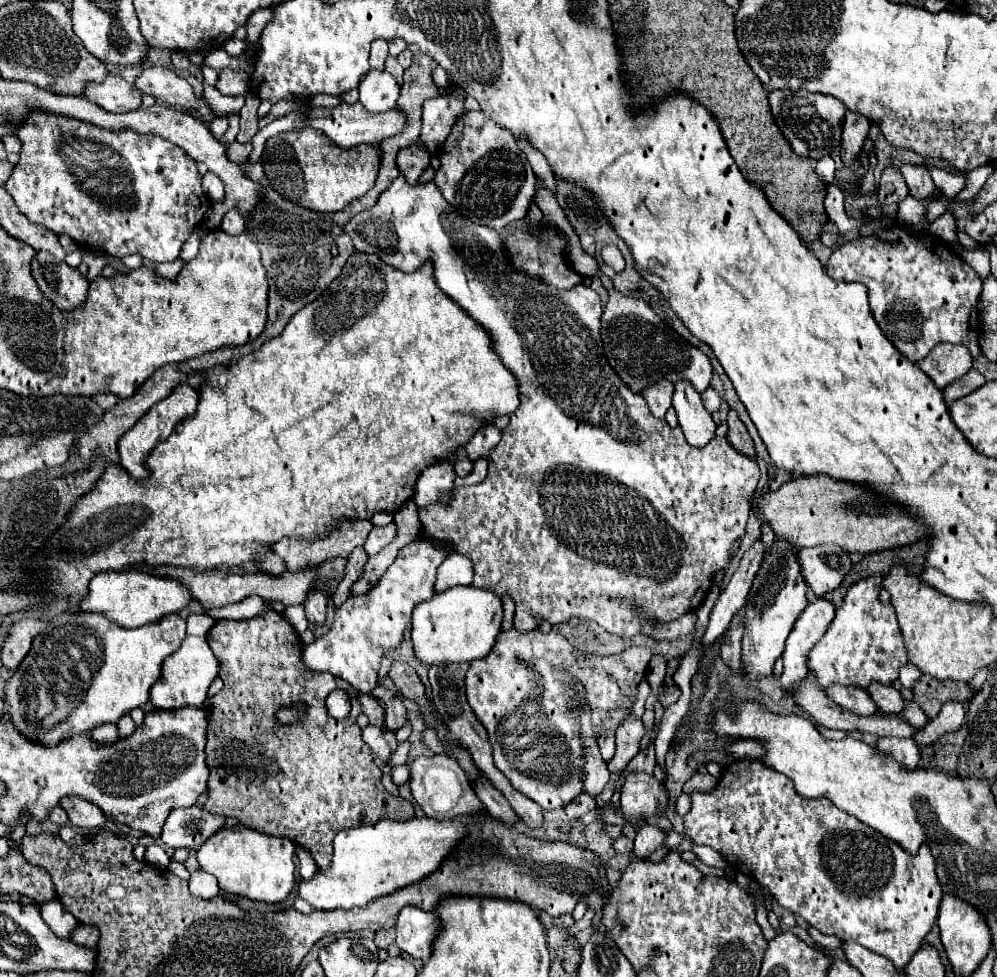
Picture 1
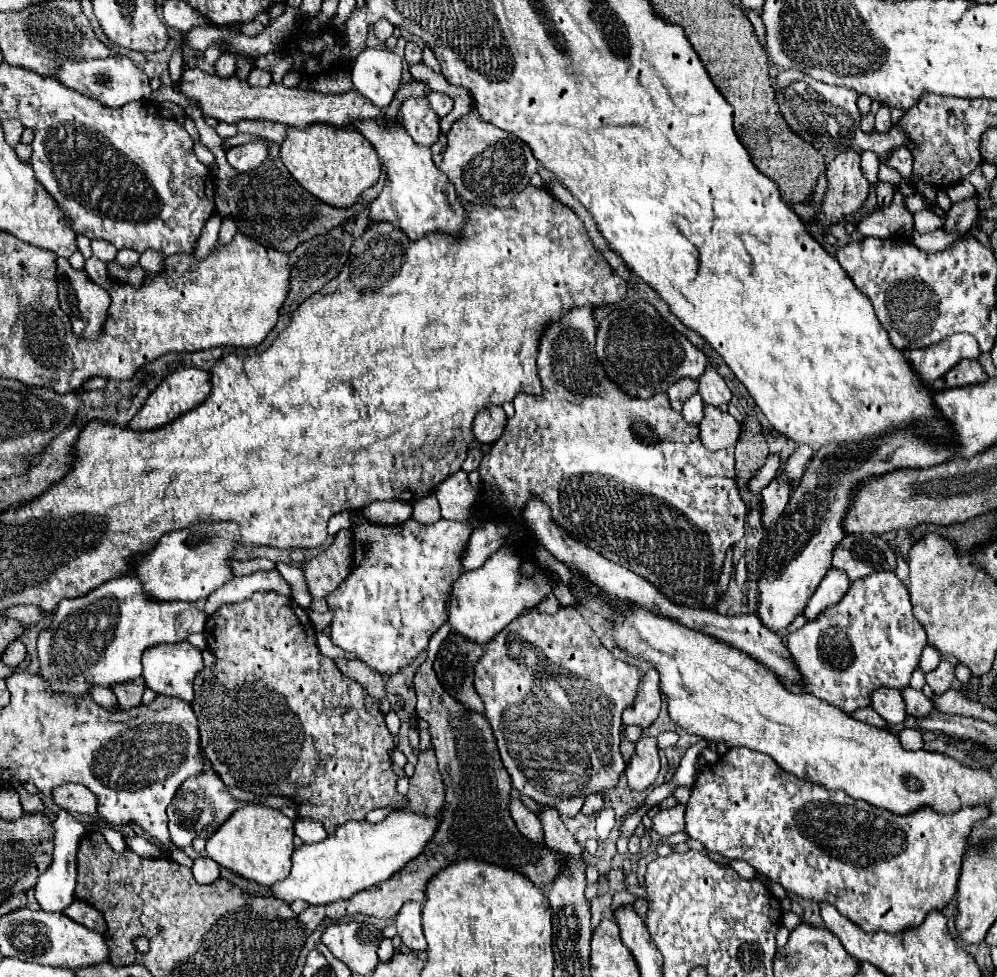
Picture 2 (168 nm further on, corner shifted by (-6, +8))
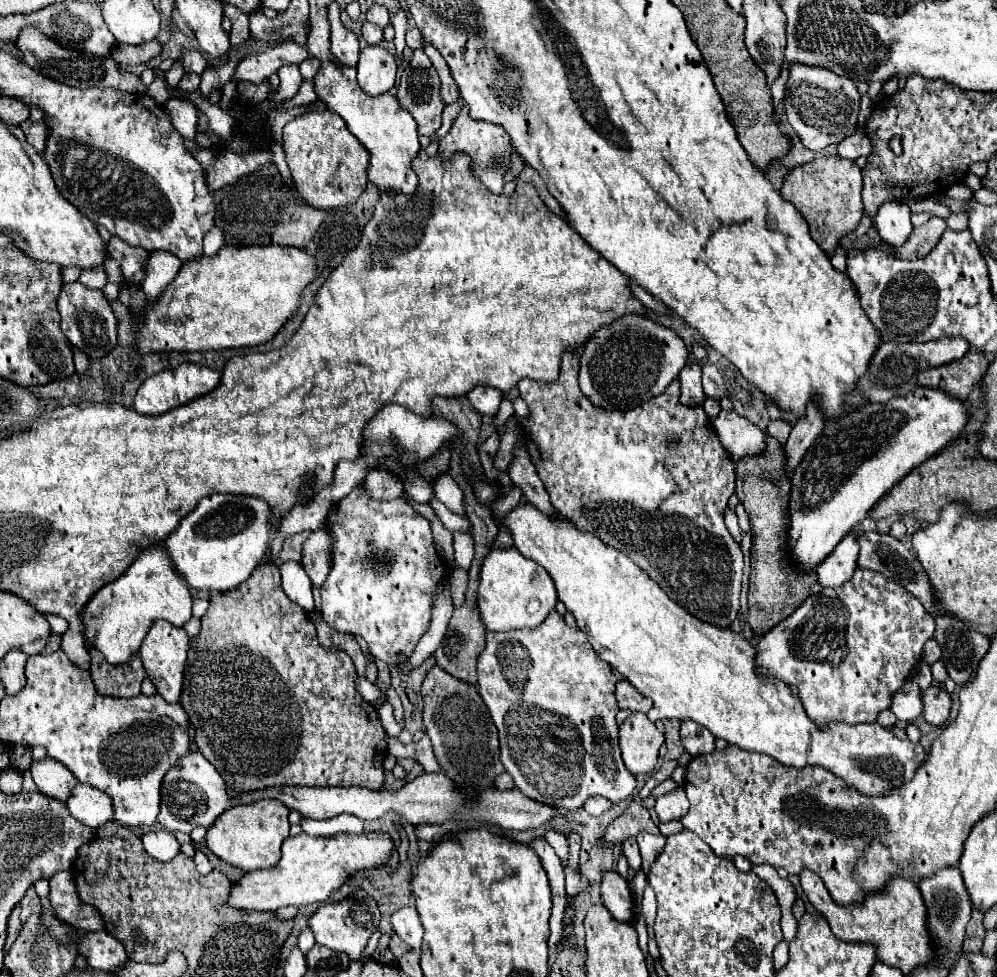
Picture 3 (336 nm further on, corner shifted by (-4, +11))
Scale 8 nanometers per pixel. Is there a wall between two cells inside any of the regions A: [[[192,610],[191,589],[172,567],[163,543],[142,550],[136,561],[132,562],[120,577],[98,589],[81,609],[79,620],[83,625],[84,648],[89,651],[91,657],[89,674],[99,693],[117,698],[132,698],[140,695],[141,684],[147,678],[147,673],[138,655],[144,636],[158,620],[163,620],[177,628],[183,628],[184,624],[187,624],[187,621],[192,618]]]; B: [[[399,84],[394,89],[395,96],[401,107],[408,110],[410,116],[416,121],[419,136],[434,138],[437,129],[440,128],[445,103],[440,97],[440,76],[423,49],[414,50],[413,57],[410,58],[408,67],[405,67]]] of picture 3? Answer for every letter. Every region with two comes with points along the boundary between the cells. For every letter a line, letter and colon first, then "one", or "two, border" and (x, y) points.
A: two, border (89, 651), (95, 648), (105, 660), (115, 665), (127, 663), (137, 655)
B: one

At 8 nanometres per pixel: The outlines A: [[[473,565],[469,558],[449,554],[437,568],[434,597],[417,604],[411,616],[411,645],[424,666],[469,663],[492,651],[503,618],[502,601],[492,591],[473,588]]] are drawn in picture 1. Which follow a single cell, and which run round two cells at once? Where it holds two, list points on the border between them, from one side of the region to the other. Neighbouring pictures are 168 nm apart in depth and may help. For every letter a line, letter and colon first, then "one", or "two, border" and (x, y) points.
A: two, border (470, 585), (456, 585), (449, 587), (445, 591), (435, 593)

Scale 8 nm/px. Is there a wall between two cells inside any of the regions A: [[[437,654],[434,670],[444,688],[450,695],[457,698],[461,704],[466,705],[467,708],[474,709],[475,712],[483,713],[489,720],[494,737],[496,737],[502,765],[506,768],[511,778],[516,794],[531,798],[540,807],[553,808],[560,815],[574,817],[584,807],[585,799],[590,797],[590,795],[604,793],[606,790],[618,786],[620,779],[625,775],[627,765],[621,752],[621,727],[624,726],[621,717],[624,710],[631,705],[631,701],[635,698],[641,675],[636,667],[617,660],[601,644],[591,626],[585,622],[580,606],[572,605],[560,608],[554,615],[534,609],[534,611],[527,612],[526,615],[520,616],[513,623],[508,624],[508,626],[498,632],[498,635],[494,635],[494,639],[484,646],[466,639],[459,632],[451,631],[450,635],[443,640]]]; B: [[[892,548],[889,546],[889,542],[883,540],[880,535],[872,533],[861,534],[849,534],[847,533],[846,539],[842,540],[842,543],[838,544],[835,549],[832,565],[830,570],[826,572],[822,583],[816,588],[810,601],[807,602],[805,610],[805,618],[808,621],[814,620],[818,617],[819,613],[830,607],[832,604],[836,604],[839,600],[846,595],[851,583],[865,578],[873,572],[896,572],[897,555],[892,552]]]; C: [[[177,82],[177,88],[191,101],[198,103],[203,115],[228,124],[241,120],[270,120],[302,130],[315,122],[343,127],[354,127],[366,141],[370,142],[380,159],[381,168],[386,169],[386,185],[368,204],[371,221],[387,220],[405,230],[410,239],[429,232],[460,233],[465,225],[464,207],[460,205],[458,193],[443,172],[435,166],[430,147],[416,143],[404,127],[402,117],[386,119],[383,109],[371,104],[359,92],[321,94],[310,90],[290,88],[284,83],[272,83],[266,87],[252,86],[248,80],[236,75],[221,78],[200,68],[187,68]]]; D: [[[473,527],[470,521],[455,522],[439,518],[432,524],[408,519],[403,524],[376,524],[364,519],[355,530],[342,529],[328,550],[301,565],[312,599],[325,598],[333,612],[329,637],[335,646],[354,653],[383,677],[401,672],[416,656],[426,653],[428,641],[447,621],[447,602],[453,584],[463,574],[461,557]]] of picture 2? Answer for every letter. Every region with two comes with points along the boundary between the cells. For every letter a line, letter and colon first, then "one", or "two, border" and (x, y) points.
A: two, border (483, 646), (482, 653), (474, 664), (472, 678), (473, 688), (483, 704), (483, 713)
B: two, border (831, 567), (842, 568), (851, 582)
C: two, border (383, 114), (370, 118), (356, 119), (352, 123), (353, 126)
D: two, border (353, 530), (351, 539), (352, 565), (349, 573), (324, 597)

